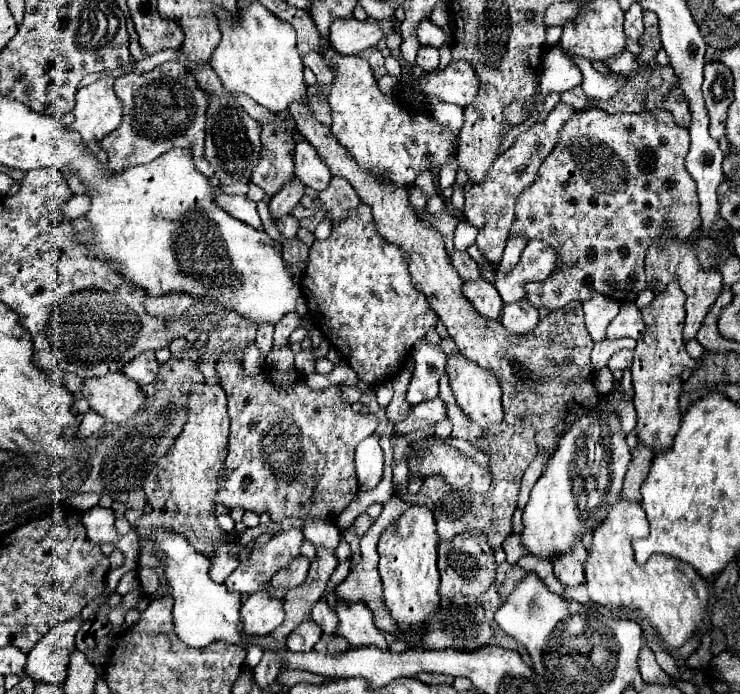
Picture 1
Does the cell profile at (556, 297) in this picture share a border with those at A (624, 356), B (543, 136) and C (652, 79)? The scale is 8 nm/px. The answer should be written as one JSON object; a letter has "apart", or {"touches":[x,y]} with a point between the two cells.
{"A":"apart","B":{"touches":[536,173]},"C":{"touches":[640,111]}}

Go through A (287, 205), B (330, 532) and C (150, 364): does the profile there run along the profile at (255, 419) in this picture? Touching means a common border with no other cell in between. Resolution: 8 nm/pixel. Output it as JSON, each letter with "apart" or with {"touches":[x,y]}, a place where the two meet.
{"A":"apart","B":{"touches":[317,518]},"C":"apart"}

